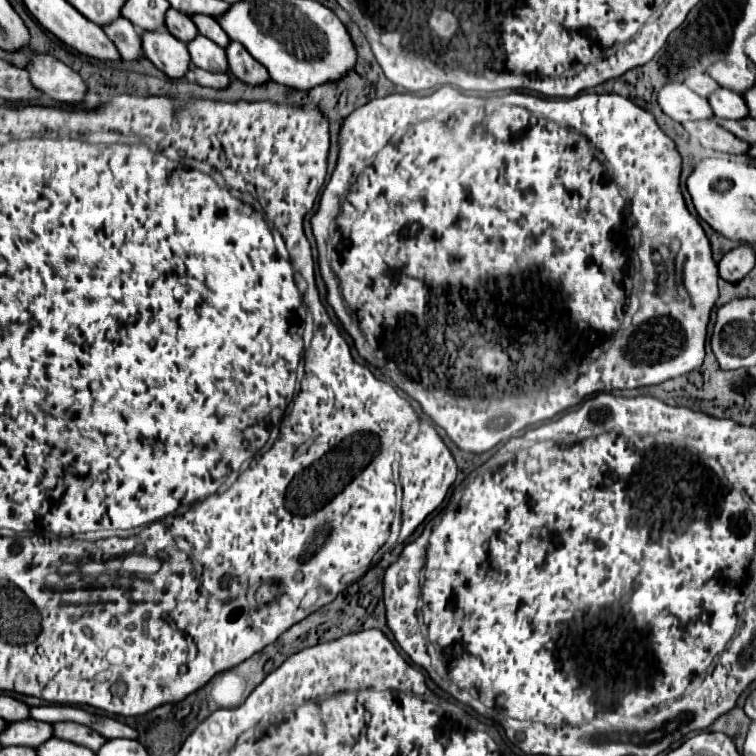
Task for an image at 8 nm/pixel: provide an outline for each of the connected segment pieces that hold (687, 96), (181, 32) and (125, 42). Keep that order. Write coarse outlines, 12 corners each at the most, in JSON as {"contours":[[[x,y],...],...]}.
{"contours":[[[668,82],[658,104],[676,122],[708,120],[706,98],[686,84]],[[174,8],[166,14],[166,28],[182,42],[198,36],[192,18]],[[118,18],[104,32],[124,60],[142,54],[142,36],[126,18]]]}

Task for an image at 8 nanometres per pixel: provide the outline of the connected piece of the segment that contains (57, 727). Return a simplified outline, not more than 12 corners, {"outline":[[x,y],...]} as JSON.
{"outline":[[78,722],[54,724],[54,736],[98,750],[108,742]]}

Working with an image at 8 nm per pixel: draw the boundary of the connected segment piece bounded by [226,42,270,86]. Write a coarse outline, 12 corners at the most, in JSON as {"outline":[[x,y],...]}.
{"outline":[[230,42],[230,72],[248,86],[270,80],[242,44]]}

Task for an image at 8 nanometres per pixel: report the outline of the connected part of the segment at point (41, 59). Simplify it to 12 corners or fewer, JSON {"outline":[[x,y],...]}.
{"outline":[[34,56],[28,74],[40,92],[78,106],[88,92],[72,68]]}

